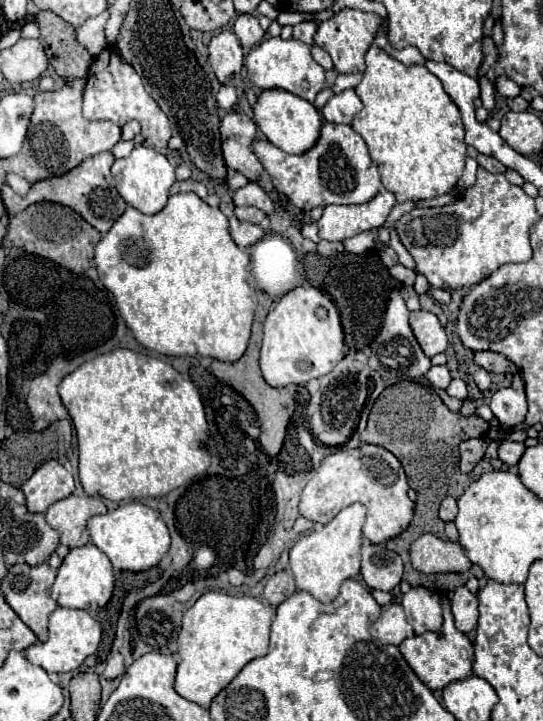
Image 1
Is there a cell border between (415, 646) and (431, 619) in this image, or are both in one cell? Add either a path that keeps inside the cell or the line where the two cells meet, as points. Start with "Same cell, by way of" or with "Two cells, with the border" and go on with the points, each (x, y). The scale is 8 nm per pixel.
Two cells, with the border (414, 634), (422, 635), (427, 631), (438, 631), (442, 627), (443, 616), (440, 602), (440, 598), (442, 596)

